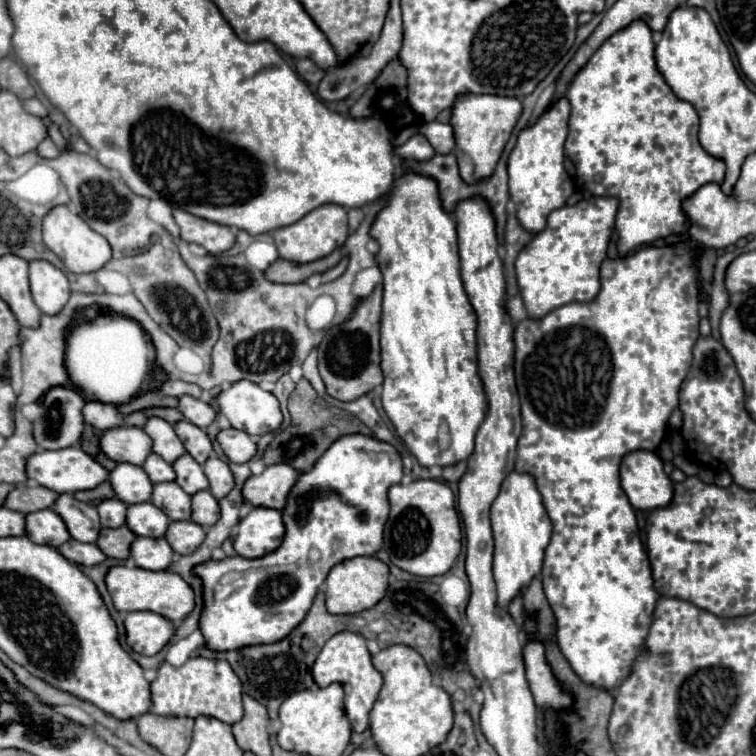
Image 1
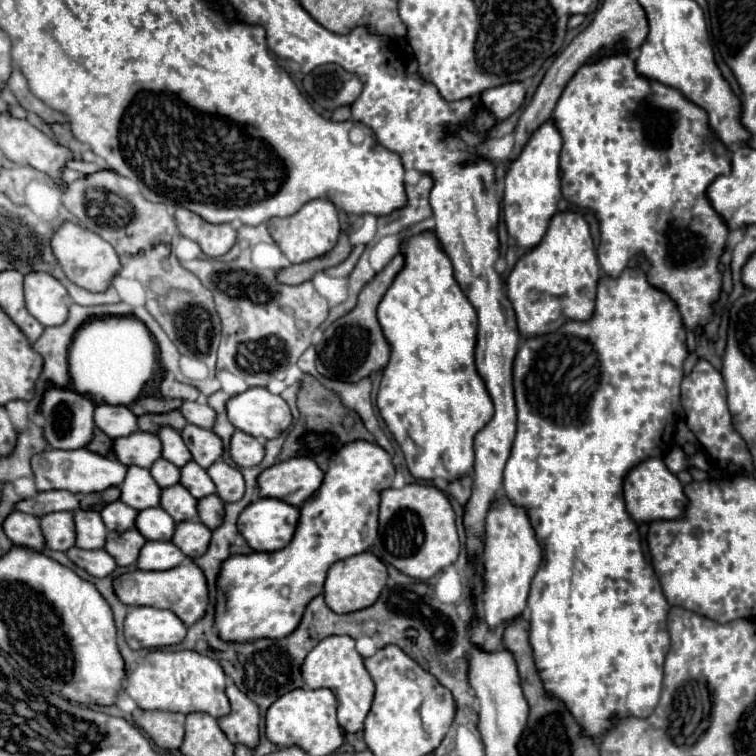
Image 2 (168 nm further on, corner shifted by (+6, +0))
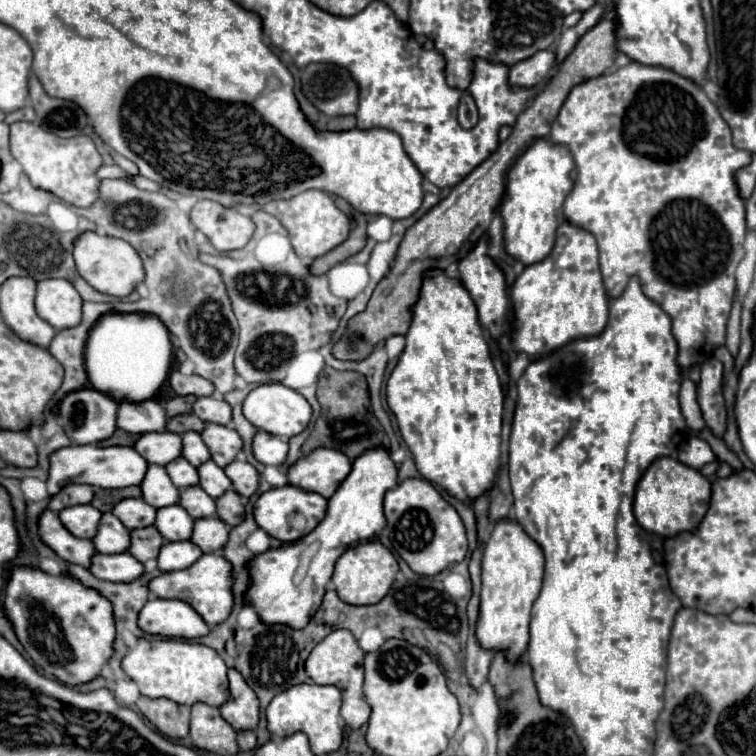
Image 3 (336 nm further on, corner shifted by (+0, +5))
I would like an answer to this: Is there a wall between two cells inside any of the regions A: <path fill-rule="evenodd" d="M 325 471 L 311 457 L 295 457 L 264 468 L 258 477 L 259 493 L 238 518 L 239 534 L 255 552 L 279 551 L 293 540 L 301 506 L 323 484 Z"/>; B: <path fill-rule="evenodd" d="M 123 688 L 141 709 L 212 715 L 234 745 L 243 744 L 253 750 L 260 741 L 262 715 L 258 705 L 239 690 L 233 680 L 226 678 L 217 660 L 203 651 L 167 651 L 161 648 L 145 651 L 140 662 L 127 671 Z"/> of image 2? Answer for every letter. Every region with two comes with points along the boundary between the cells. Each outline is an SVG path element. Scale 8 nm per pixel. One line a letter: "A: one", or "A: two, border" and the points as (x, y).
A: two, border (258, 496), (280, 498), (299, 508)
B: two, border (229, 679), (225, 684), (224, 691), (228, 699), (229, 711), (218, 720)

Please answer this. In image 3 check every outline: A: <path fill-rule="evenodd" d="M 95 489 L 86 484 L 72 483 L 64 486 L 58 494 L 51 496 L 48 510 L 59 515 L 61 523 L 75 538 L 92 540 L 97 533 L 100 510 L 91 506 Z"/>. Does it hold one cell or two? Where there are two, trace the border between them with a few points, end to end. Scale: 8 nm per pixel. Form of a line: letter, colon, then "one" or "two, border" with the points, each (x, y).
A: two, border (89, 503), (69, 505), (57, 512)

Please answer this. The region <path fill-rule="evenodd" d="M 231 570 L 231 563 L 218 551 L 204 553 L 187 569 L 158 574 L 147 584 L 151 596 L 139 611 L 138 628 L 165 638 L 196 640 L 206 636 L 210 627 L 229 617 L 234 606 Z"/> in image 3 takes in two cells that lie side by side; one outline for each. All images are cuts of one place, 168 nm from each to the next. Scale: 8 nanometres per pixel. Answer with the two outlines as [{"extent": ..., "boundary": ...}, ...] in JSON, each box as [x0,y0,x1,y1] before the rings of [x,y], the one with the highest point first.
[{"extent":[147,551,234,627],"boundary":[[[222,551],[204,553],[187,569],[158,574],[157,577],[149,580],[147,588],[152,597],[187,602],[205,623],[212,627],[226,620],[234,606],[231,570],[231,563],[223,557]]]},{"extent":[137,596,210,640],"boundary":[[[152,596],[139,611],[137,625],[145,634],[174,639],[196,640],[210,631],[203,618],[187,602]]]}]

